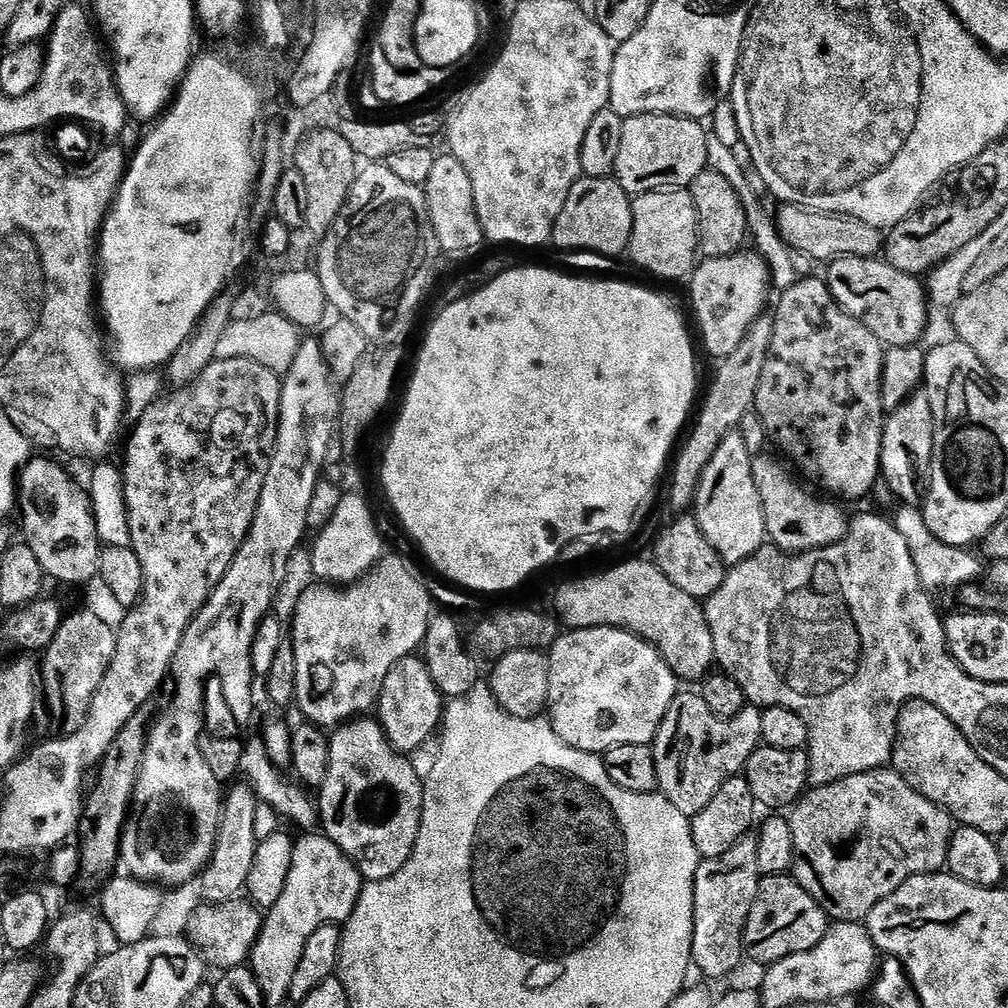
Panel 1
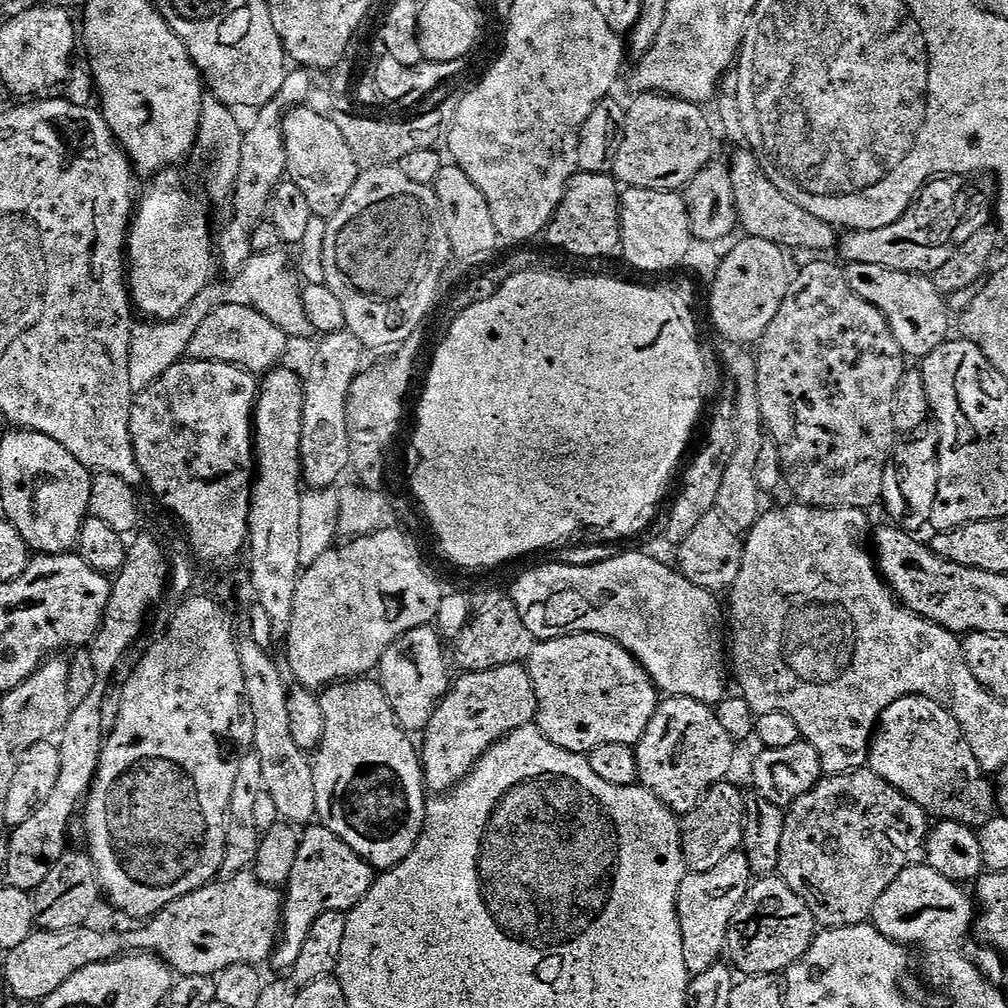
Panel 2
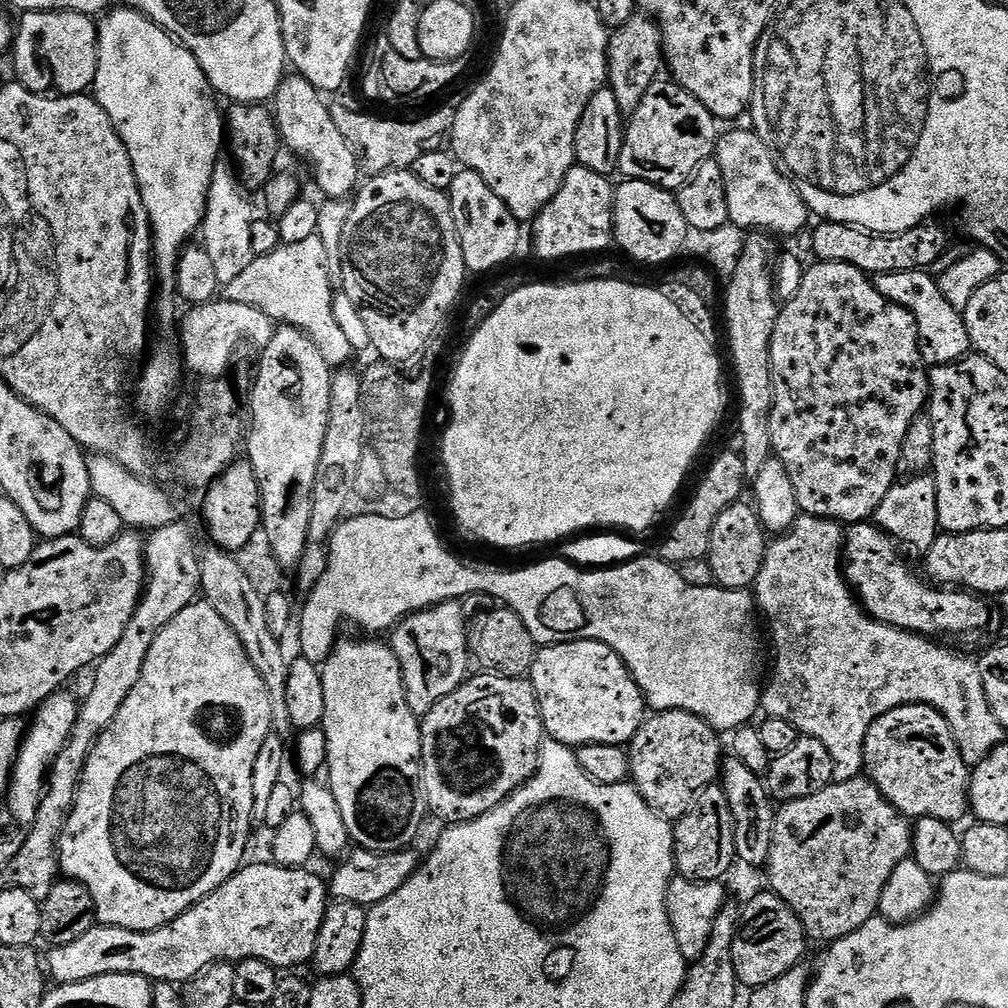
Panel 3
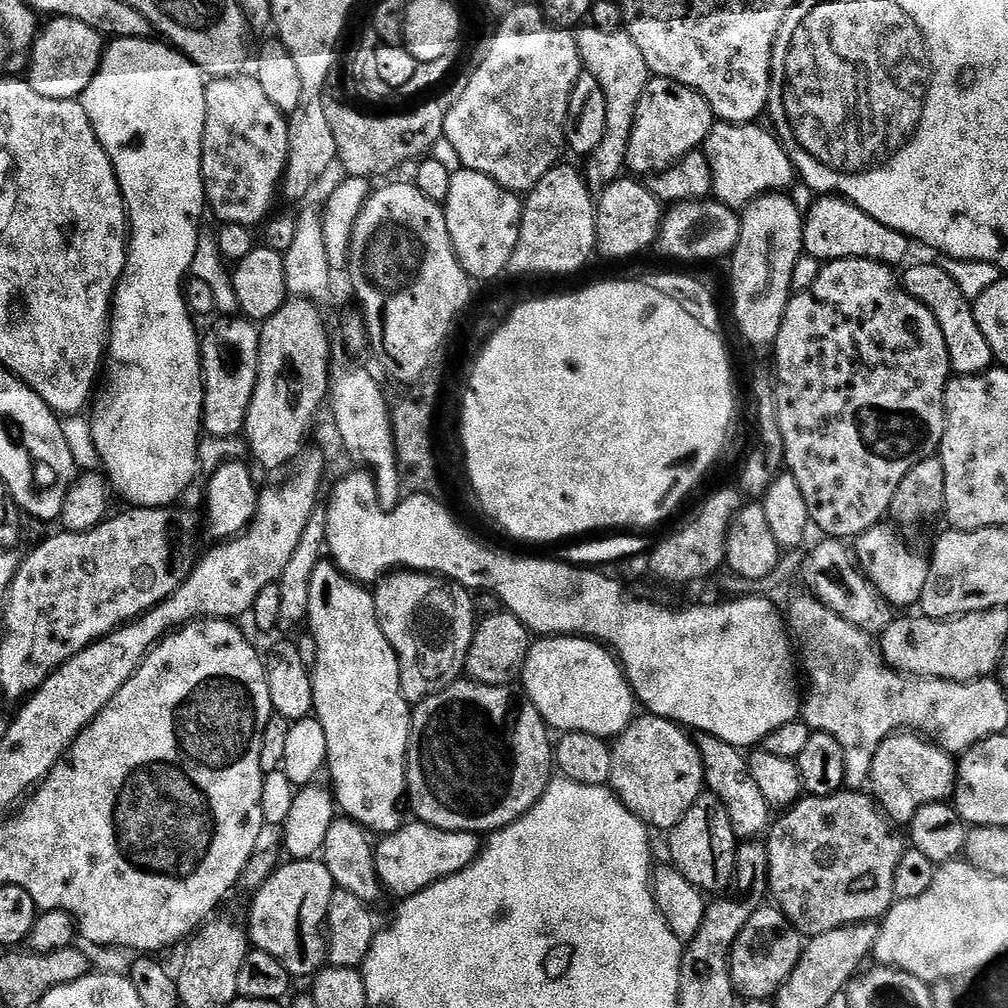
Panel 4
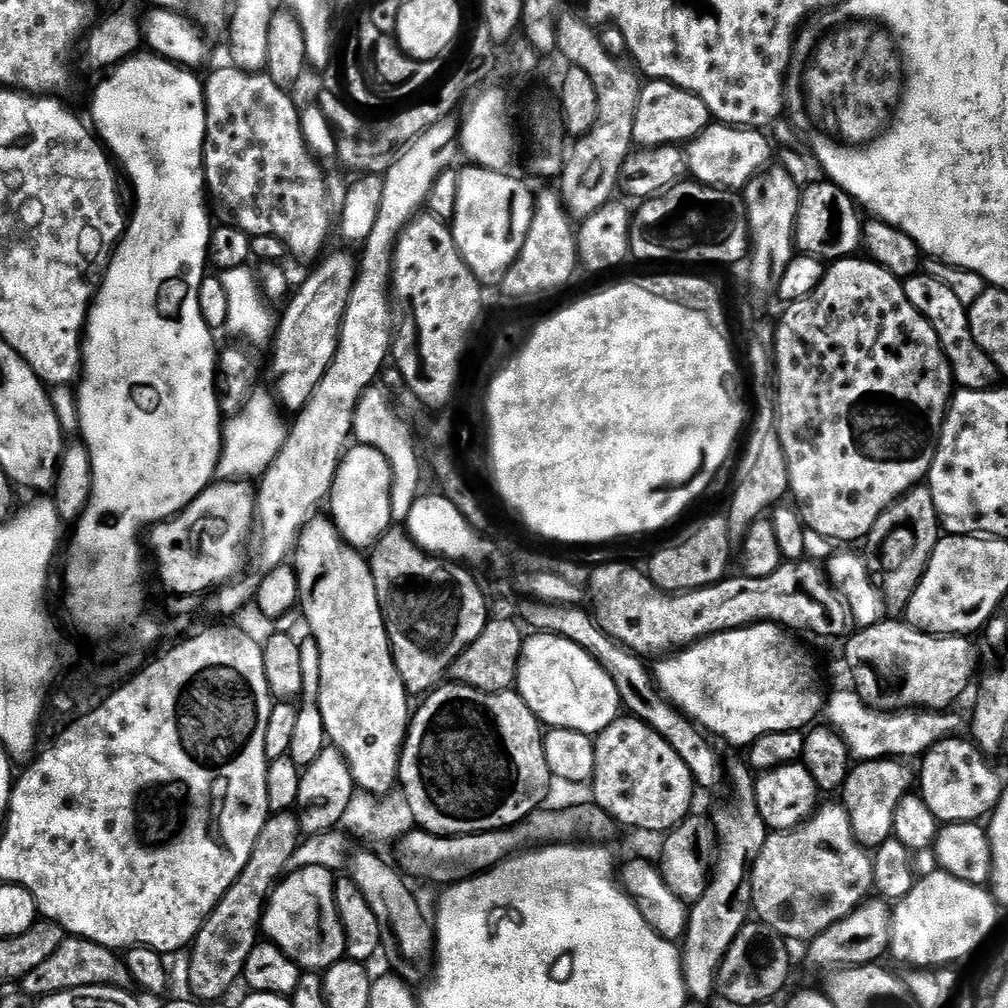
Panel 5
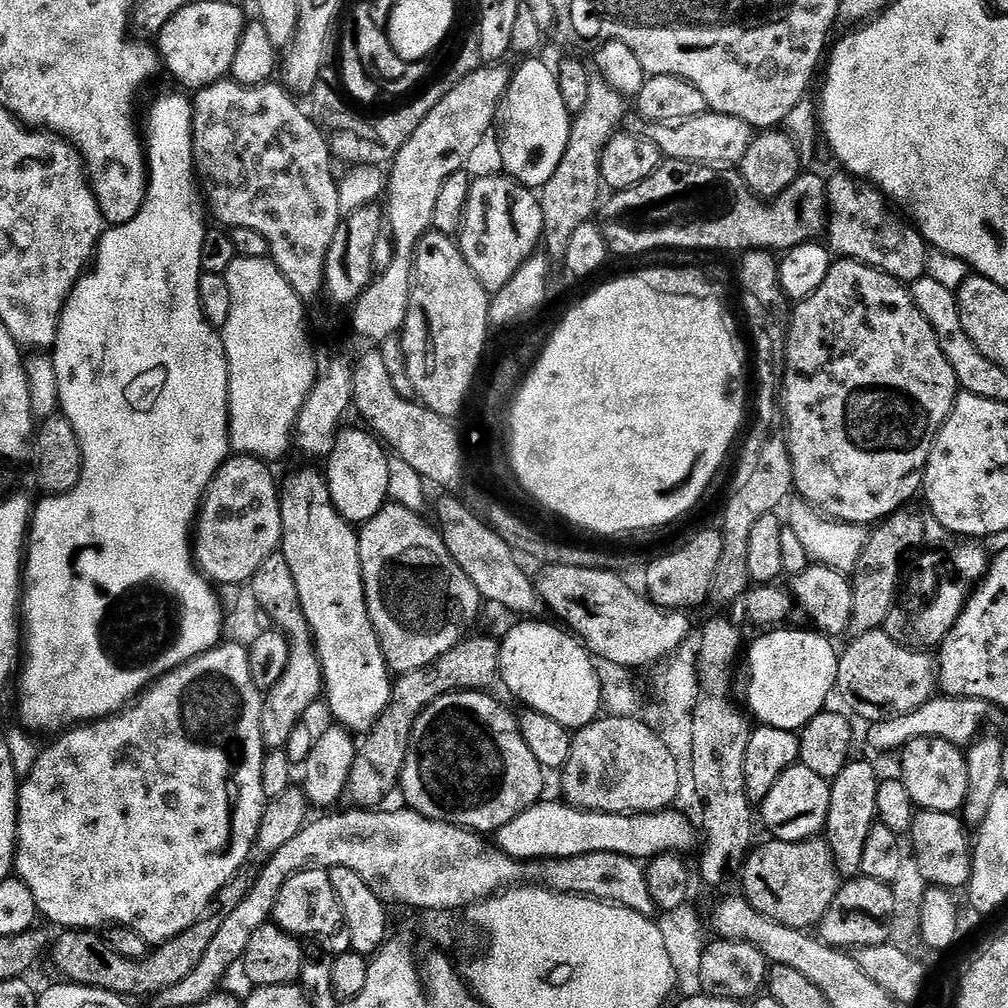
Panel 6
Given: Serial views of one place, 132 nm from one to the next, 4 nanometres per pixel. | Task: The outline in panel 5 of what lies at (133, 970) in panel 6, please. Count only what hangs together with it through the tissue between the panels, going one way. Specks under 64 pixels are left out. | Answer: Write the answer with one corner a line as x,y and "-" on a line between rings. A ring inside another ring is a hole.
67,937
45,962
36,966
20,980
21,991
33,998
43,998
66,989
86,988
90,985
127,987
131,983
127,963
113,949
80,937

